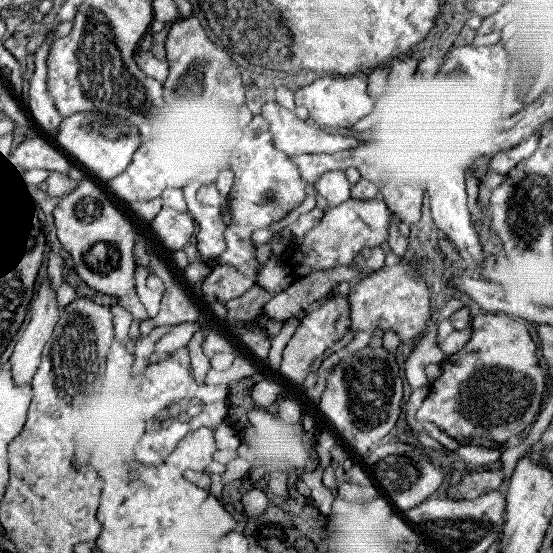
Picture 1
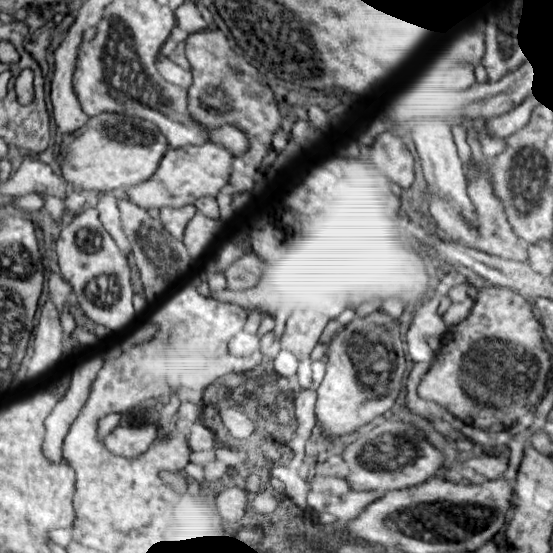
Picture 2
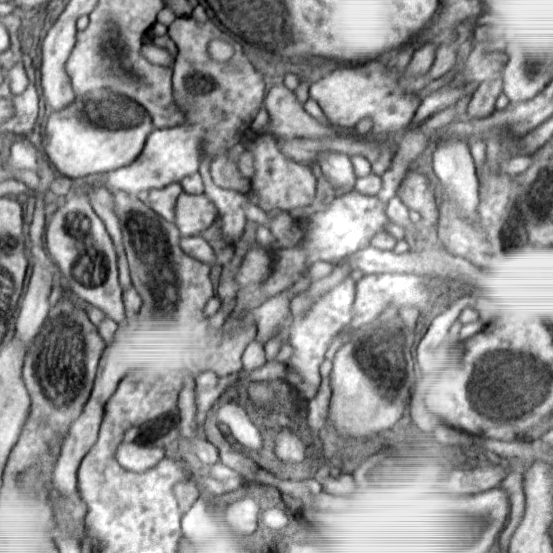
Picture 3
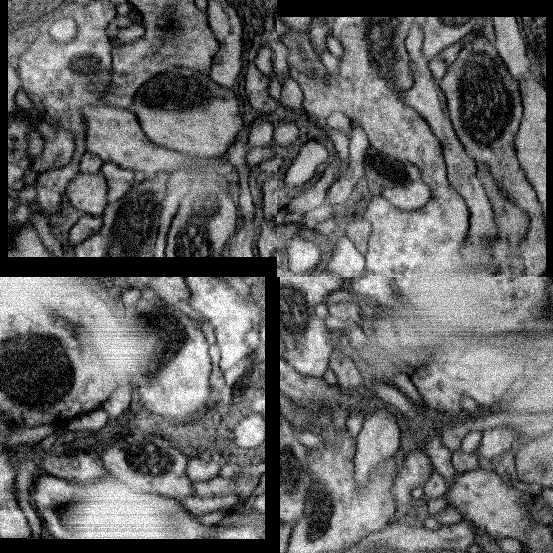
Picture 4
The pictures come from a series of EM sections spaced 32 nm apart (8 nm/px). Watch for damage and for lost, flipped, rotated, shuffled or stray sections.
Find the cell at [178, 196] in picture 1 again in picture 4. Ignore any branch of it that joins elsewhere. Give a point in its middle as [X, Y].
[89, 164]

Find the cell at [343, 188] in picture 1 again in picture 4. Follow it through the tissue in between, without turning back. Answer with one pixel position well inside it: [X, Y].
[495, 440]

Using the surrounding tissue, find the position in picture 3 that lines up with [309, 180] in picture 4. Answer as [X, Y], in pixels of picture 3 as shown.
[236, 440]

